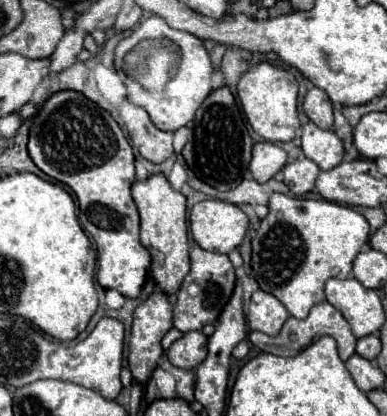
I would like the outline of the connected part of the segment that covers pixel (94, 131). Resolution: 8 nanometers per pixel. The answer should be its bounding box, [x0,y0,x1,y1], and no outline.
[28,93,150,299]

